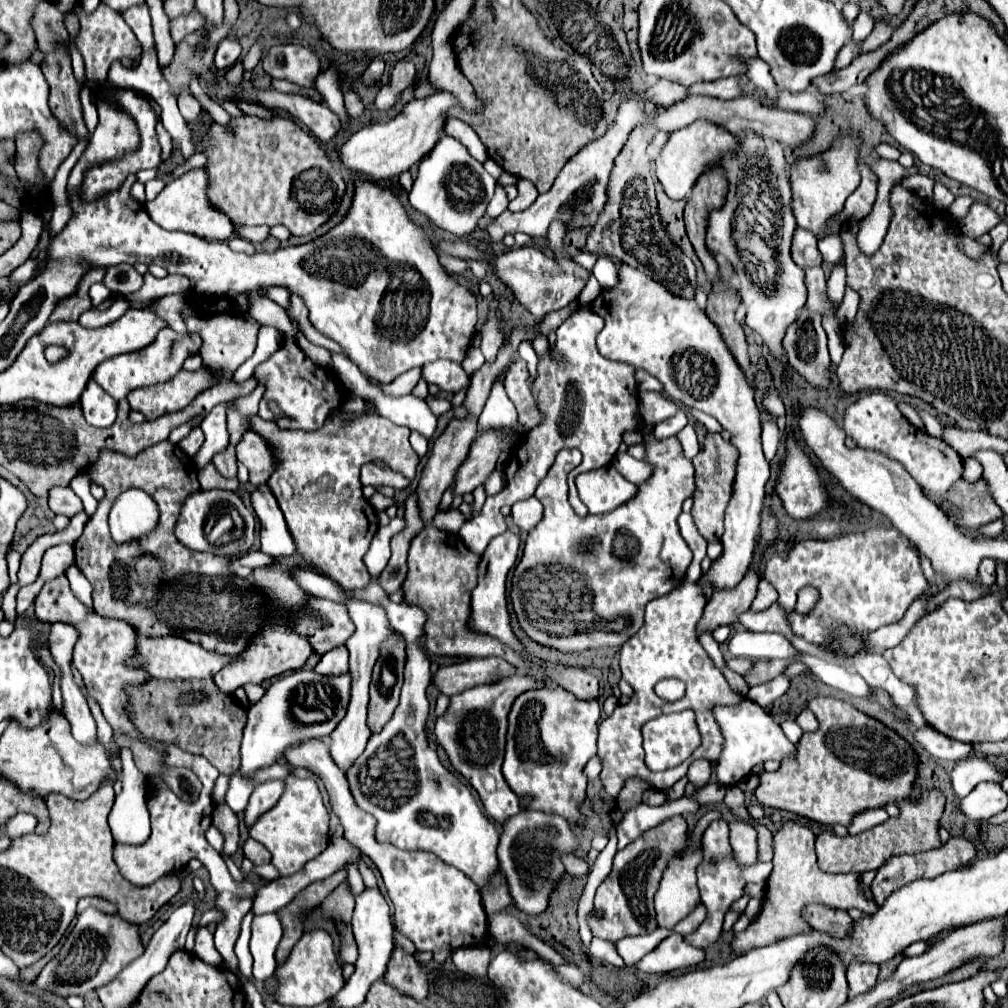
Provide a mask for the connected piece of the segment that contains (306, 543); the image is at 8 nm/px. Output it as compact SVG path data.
M339 408L329 412L325 428L317 432L281 430L259 416L249 418L249 428L257 430L271 446L275 470L267 486L285 514L293 540L297 540L297 556L321 564L337 584L365 588L371 574L363 564L363 556L377 532L377 514L361 494L359 470L363 464L383 460L391 470L413 480L419 456L409 444L409 428L397 426L379 414L347 420Z

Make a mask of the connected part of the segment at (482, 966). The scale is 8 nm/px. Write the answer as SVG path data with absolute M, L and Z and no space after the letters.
M479 944L477 948L457 948L457 952L453 952L451 958L461 972L473 976L485 976L491 960L491 950L485 944Z

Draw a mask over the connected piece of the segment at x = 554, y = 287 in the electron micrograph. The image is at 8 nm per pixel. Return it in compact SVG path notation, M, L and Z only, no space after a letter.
M441 240L435 250L441 250L449 256L461 258L461 260L479 260L479 262L487 262L493 268L493 274L513 292L515 300L527 308L535 322L539 322L541 318L545 318L549 312L561 310L565 306L569 306L569 302L573 298L577 298L589 278L589 272L583 270L581 266L577 266L571 260L555 260L551 256L545 256L541 250L537 250L535 246L521 246L521 248L513 248L501 256L489 256L481 250L477 250L475 246L467 244L467 242L447 242Z

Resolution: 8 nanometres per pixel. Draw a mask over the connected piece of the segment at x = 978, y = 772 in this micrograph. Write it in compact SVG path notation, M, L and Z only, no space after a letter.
M965 758L961 760L955 770L951 772L953 778L953 790L957 798L965 798L977 784L993 780L993 782L1001 782L1005 776L999 774L1001 770L997 770L991 762L987 762L985 758Z

